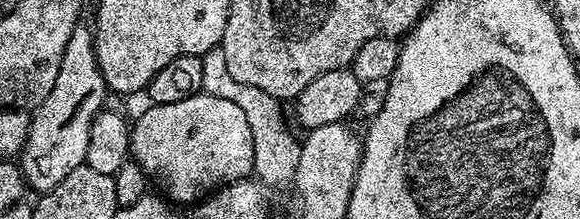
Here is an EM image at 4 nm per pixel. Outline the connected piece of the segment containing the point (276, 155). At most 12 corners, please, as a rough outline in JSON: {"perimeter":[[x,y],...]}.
{"perimeter":[[205,52],[203,91],[239,106],[254,138],[255,179],[291,185],[301,141],[281,101],[226,70]]}

